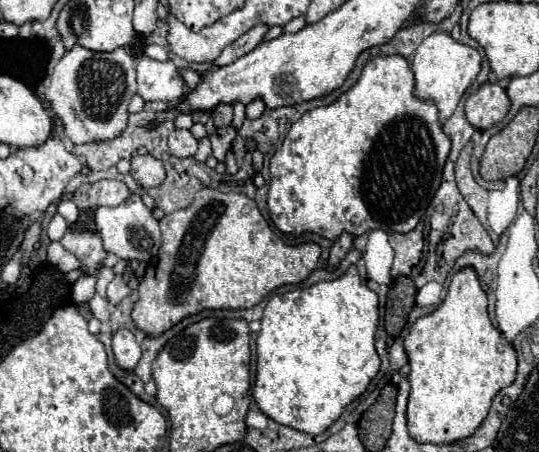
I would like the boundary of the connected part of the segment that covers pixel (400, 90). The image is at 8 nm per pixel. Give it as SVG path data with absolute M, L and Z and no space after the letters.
M387 56L387 58L371 58L365 68L361 78L355 82L355 86L345 92L337 102L329 104L329 106L321 106L321 108L313 108L309 112L303 114L303 118L299 122L295 122L287 134L287 138L283 140L283 146L273 154L269 170L271 170L271 182L269 182L269 196L267 196L267 208L269 208L269 218L271 222L277 226L279 232L283 234L291 234L291 236L299 236L305 232L311 234L319 234L327 240L337 240L343 232L349 232L353 236L361 236L369 230L393 230L393 232L411 232L419 218L423 216L425 208L429 206L433 194L437 192L439 184L441 184L441 172L445 166L445 160L449 156L451 144L449 138L443 134L441 124L439 124L439 116L437 116L437 108L433 102L427 100L419 100L413 94L415 90L415 80L413 80L413 72L407 64L407 60L403 56Z

